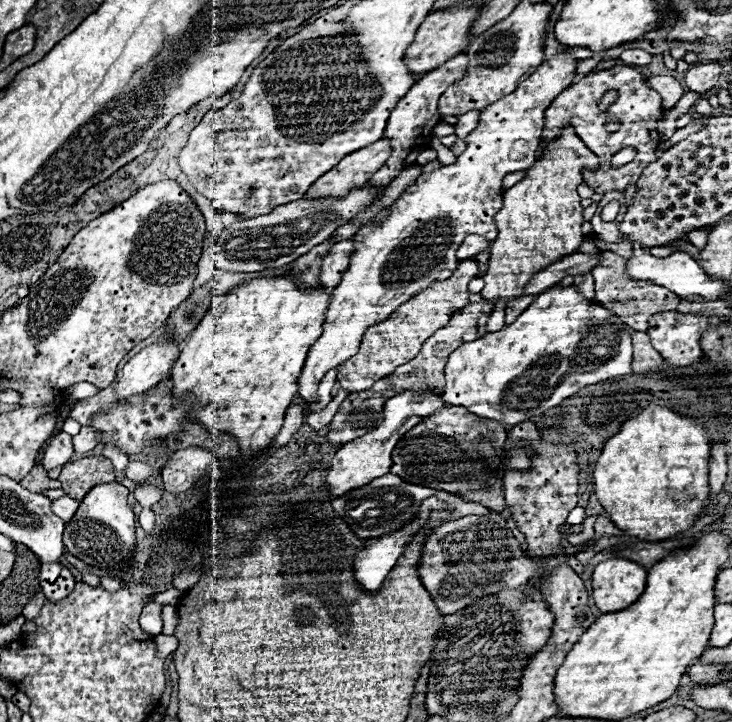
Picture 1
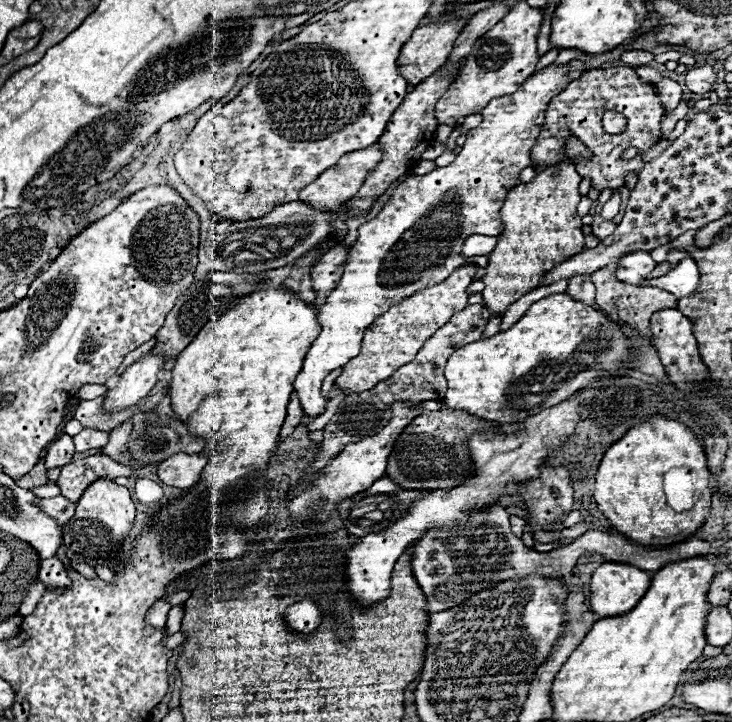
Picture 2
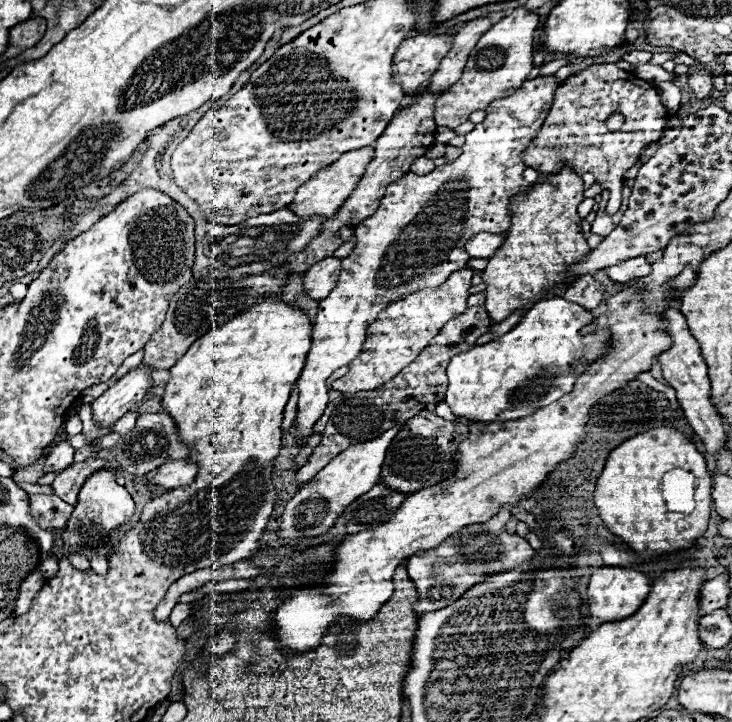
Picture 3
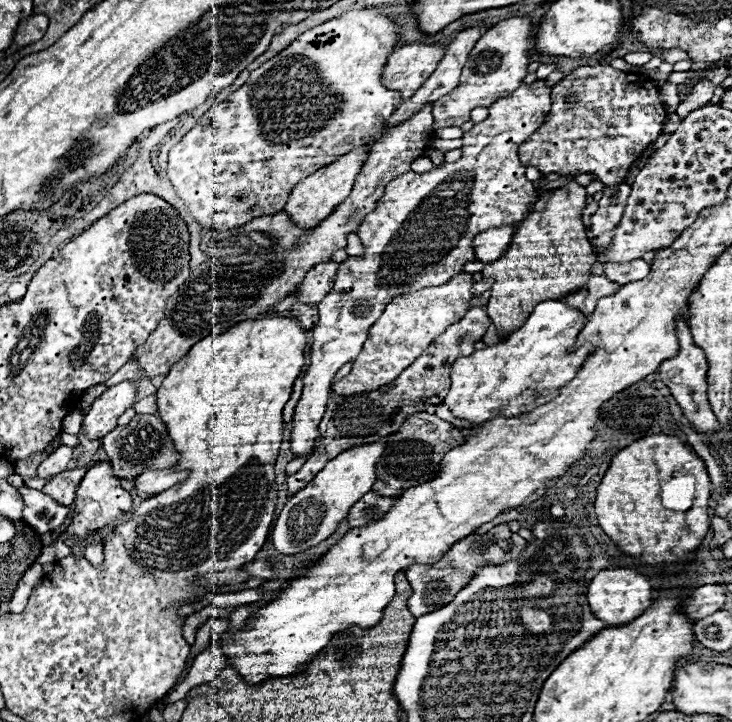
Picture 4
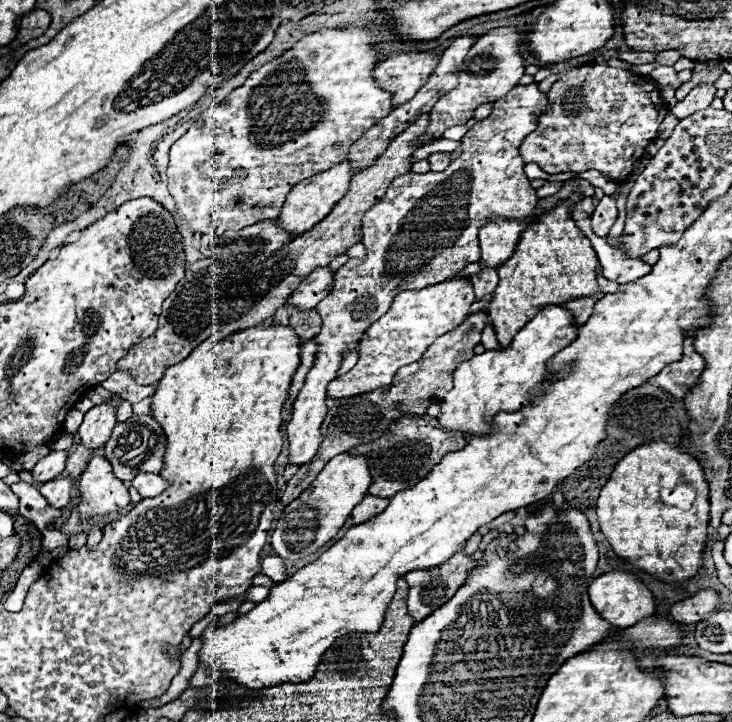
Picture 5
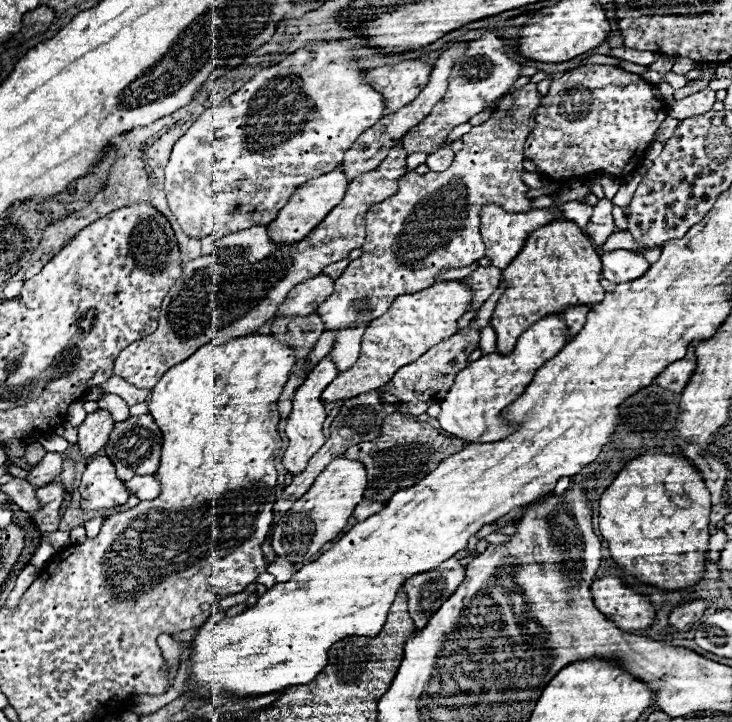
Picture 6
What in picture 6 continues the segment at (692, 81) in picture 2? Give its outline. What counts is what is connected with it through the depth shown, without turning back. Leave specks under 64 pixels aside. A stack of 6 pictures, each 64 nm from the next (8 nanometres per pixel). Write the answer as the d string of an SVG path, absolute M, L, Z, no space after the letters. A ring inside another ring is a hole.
M706 88L706 90L700 90L688 98L682 98L678 102L670 102L668 106L668 116L676 118L676 120L686 120L686 118L692 118L692 116L698 116L698 114L704 114L706 110L710 110L716 102L716 96L714 96L714 90Z

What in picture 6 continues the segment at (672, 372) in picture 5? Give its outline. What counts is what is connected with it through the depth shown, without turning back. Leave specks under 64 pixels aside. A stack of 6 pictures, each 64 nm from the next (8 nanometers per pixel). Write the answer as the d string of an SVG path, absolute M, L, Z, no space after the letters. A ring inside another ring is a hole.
M690 344L688 346L688 354L678 360L678 362L672 362L662 374L658 374L658 378L654 380L654 384L670 390L670 392L682 392L692 376L696 368L696 356L694 356L694 346Z

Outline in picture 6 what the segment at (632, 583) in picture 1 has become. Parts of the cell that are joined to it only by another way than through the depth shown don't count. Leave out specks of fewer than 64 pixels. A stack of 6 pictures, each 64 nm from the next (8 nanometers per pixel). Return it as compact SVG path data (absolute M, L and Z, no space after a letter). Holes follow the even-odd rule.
M606 576L592 582L596 608L624 632L640 632L652 626L654 610L646 596L624 586L620 578Z

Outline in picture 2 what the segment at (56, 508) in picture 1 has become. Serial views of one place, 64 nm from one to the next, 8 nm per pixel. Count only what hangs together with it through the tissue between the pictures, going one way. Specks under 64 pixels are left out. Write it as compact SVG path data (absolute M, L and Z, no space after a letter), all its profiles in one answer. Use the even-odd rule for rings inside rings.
M56 496L56 498L40 498L38 508L40 508L44 514L56 518L56 522L60 522L60 526L64 526L64 524L74 516L74 508L76 508L76 506L74 506L72 502L68 502L66 498Z

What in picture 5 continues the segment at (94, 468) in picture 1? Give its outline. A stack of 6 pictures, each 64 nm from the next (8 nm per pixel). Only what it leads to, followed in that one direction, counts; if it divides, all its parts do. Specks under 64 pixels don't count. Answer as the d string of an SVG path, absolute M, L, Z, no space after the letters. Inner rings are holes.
M56 478L50 482L44 482L38 490L46 498L48 506L52 508L64 508L70 502L70 492L72 492L72 480L68 478Z

